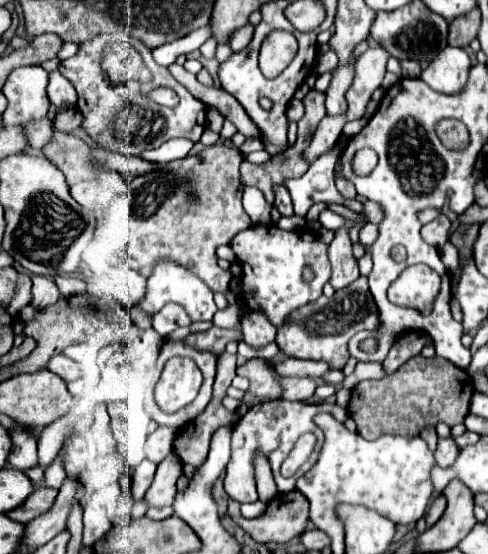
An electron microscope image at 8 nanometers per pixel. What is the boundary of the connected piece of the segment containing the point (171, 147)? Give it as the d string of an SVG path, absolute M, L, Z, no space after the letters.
M177 138L177 140L169 140L165 142L161 148L157 150L149 150L149 152L143 152L141 158L149 160L149 162L155 162L155 164L165 164L165 162L171 162L171 160L179 160L179 158L185 158L191 148L195 146L195 142L187 140L187 138Z

